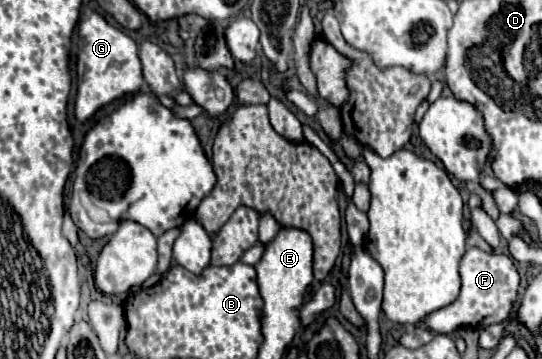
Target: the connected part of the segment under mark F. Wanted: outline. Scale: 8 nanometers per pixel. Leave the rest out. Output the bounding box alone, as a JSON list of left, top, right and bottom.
[424,247,520,335]

